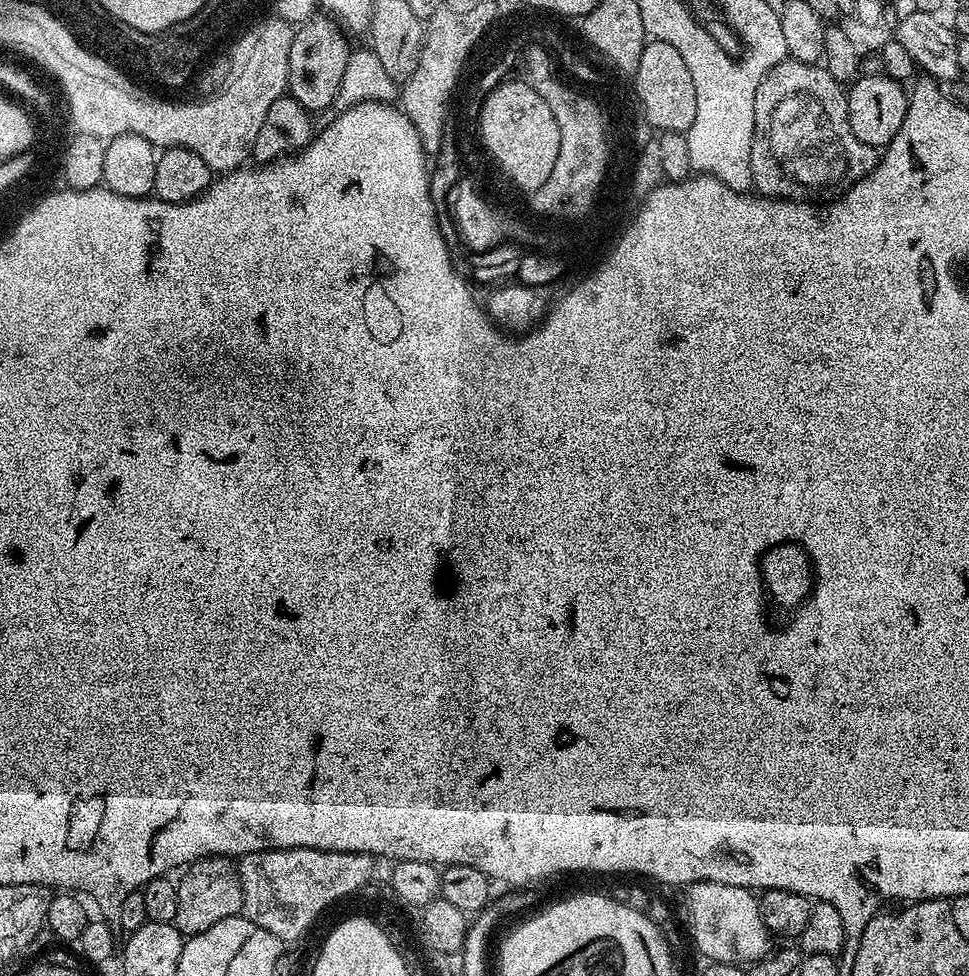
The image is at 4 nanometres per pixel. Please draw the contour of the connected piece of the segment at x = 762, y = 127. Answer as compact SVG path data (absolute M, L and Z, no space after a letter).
M791 58L781 59L779 64L765 74L758 86L758 94L754 94L754 130L752 131L752 145L750 146L750 174L752 175L752 188L759 195L771 196L773 200L803 200L805 202L831 202L837 196L854 187L864 176L870 175L876 168L878 159L877 149L863 144L850 130L848 117L848 98L845 89L820 64L807 64Z

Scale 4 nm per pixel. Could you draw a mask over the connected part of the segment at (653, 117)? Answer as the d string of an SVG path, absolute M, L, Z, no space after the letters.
M649 39L642 50L634 80L640 110L651 127L660 132L687 133L694 122L694 114L698 114L698 98L694 94L694 78L682 54L666 42Z

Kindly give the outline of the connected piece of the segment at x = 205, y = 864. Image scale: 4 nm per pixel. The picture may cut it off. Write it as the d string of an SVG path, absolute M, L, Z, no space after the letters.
M205 858L187 865L184 877L179 877L178 914L175 925L181 936L197 936L202 930L222 922L231 916L238 916L244 910L244 891L237 865L228 858Z

